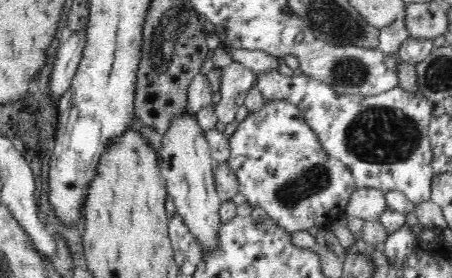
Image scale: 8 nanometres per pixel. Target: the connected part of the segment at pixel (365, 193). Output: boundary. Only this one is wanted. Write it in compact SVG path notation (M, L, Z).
M358 188L350 197L346 215L366 220L368 217L379 217L386 208L385 194L380 189Z

